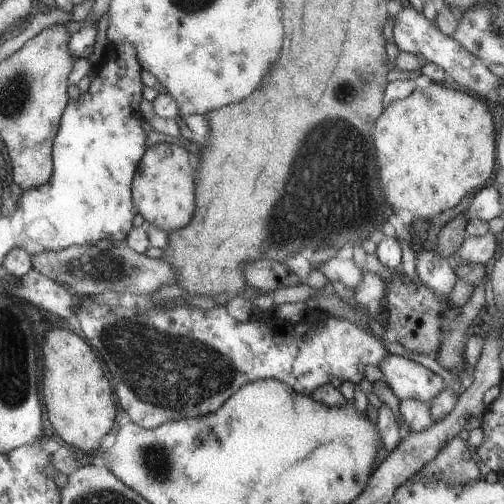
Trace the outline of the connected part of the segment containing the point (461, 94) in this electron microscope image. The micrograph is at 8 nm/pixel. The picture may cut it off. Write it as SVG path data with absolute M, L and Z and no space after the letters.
M431 83L421 90L413 90L407 98L403 100L389 100L385 104L387 110L383 110L382 115L377 119L373 125L373 140L374 140L374 152L375 162L377 162L377 168L379 168L379 184L381 184L381 194L385 198L385 204L388 205L393 211L397 213L399 210L407 210L411 213L414 219L431 219L445 210L449 210L455 207L461 198L473 188L477 186L483 186L483 182L491 176L493 172L493 164L495 164L495 134L493 134L493 120L491 120L491 114L489 110L485 108L485 104L481 100L477 100L477 97L470 95L469 93L460 90L458 87L450 83Z

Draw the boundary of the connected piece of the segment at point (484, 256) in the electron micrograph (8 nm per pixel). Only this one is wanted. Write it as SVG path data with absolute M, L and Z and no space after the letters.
M488 231L482 236L471 236L459 246L453 256L447 258L451 268L459 269L462 264L485 264L498 255L498 236Z

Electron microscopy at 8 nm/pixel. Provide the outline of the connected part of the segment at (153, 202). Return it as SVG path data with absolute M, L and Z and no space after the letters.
M167 142L149 146L143 154L143 162L139 162L139 178L135 178L135 186L131 186L131 194L135 194L134 207L142 220L165 234L185 227L195 206L191 174L187 152L181 146Z

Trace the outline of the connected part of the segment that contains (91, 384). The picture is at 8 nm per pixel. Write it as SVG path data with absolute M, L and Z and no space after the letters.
M65 328L45 330L41 352L43 402L47 418L53 427L54 439L78 453L91 455L91 450L97 448L99 438L109 430L115 416L113 390L109 386L109 380L105 378L97 356L89 350L83 338Z

